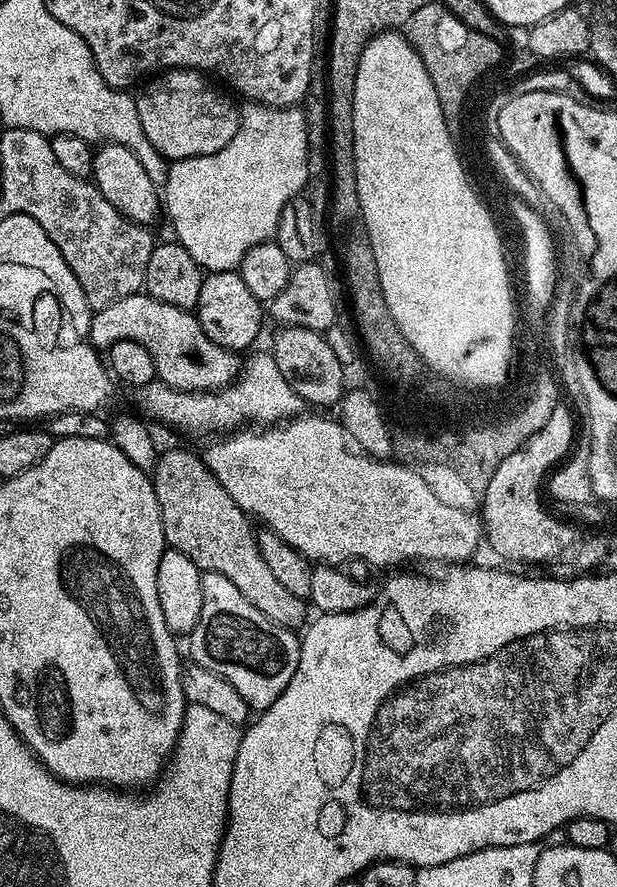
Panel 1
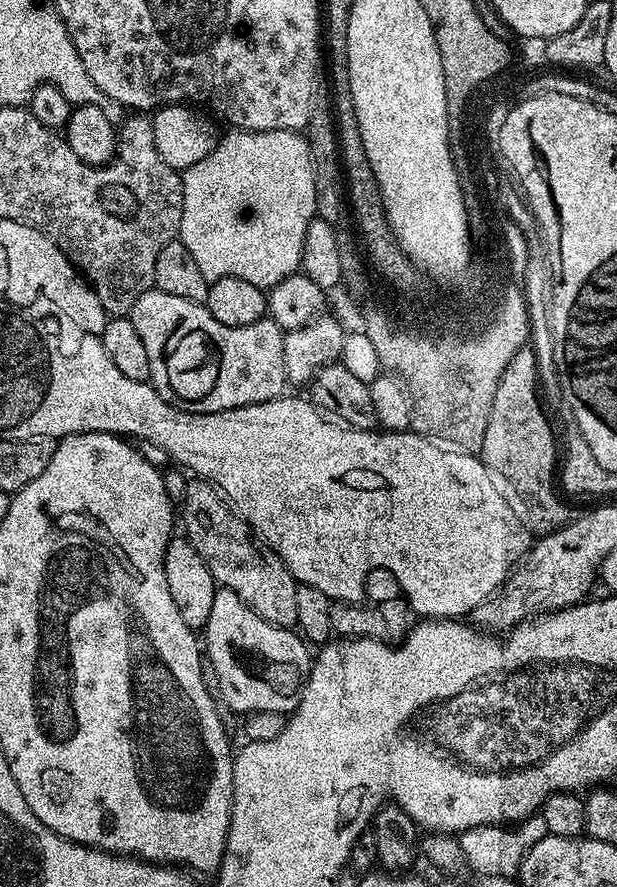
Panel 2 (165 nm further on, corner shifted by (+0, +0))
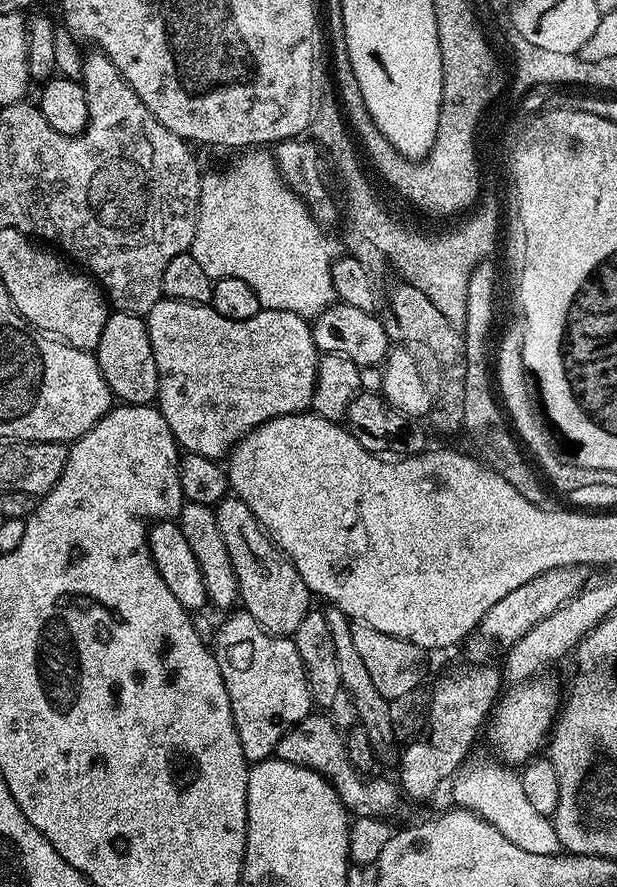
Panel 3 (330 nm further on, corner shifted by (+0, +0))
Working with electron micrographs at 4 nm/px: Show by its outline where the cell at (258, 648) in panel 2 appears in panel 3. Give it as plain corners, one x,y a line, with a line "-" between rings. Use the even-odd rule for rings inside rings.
236,611
221,622
214,651
218,670
222,670
226,682
226,694
230,694
230,710
242,742
242,754
255,762
269,759
282,734
310,715
314,705
295,642
287,636
273,636
250,613

